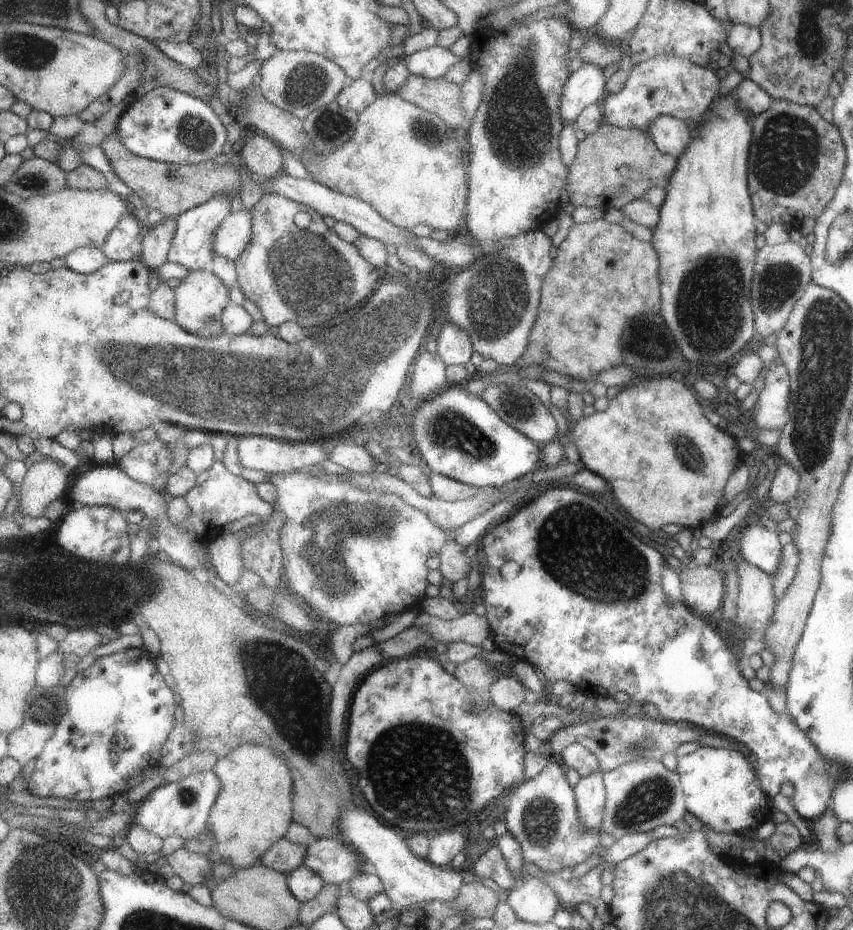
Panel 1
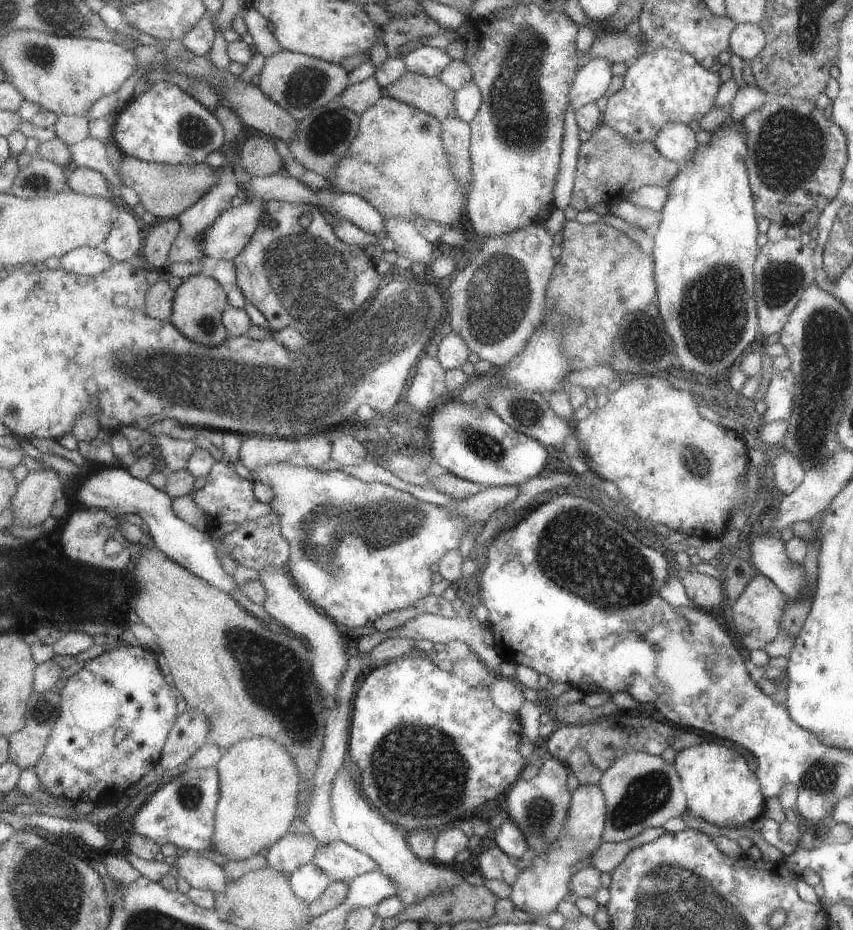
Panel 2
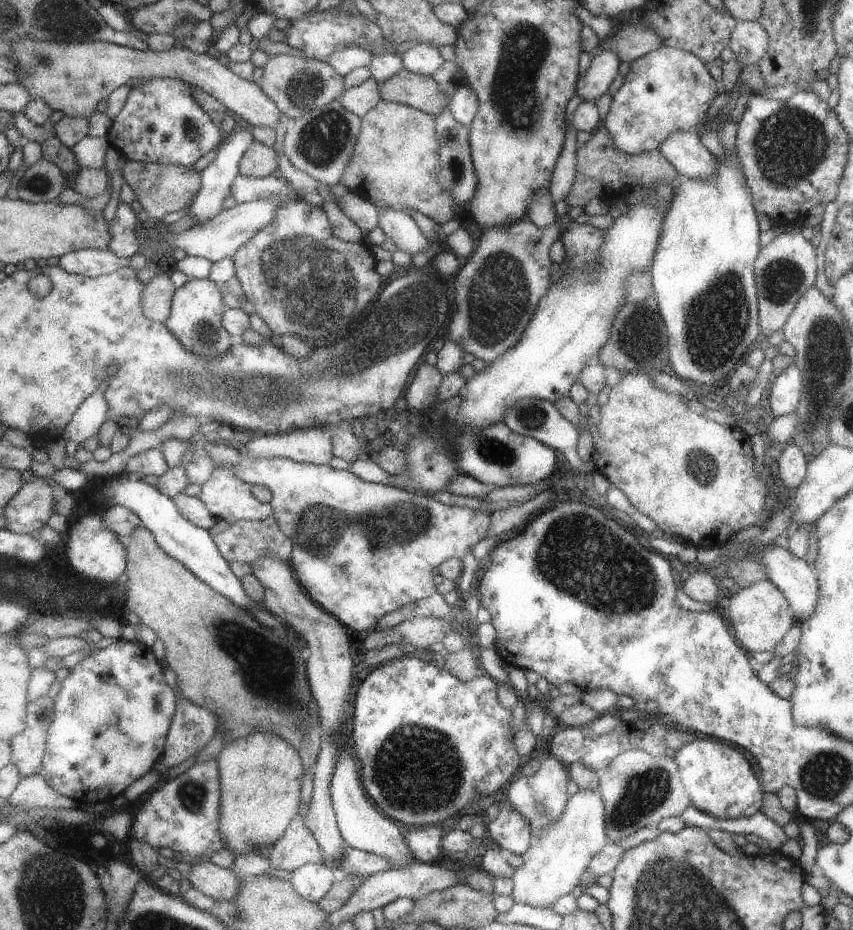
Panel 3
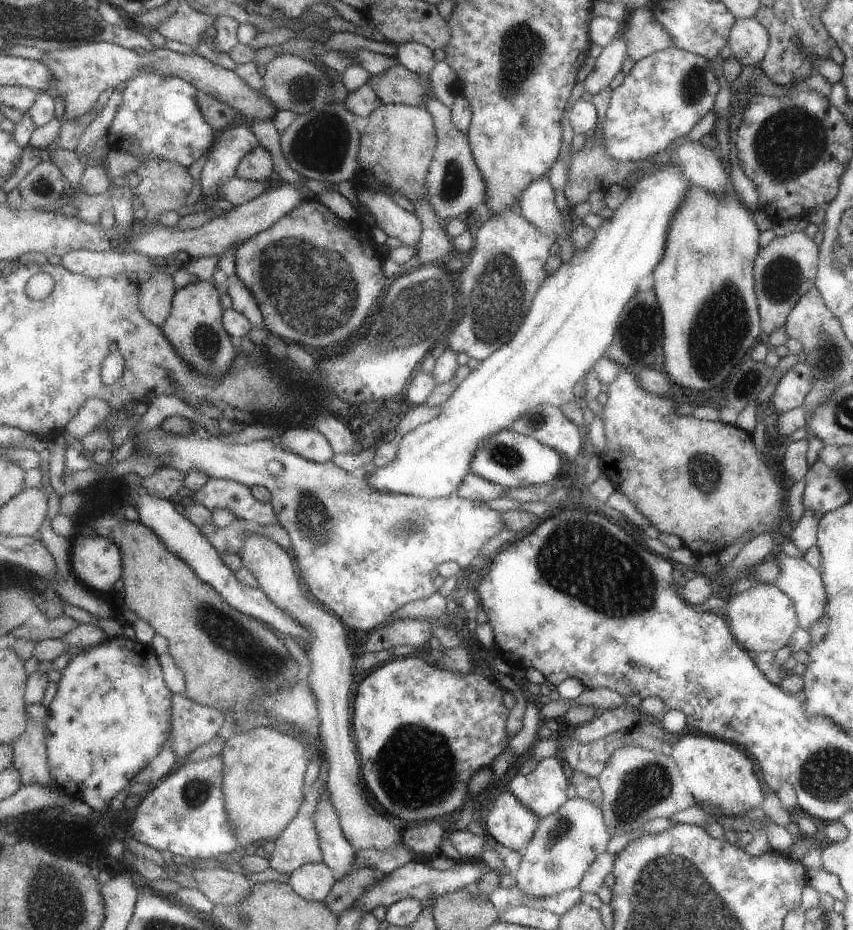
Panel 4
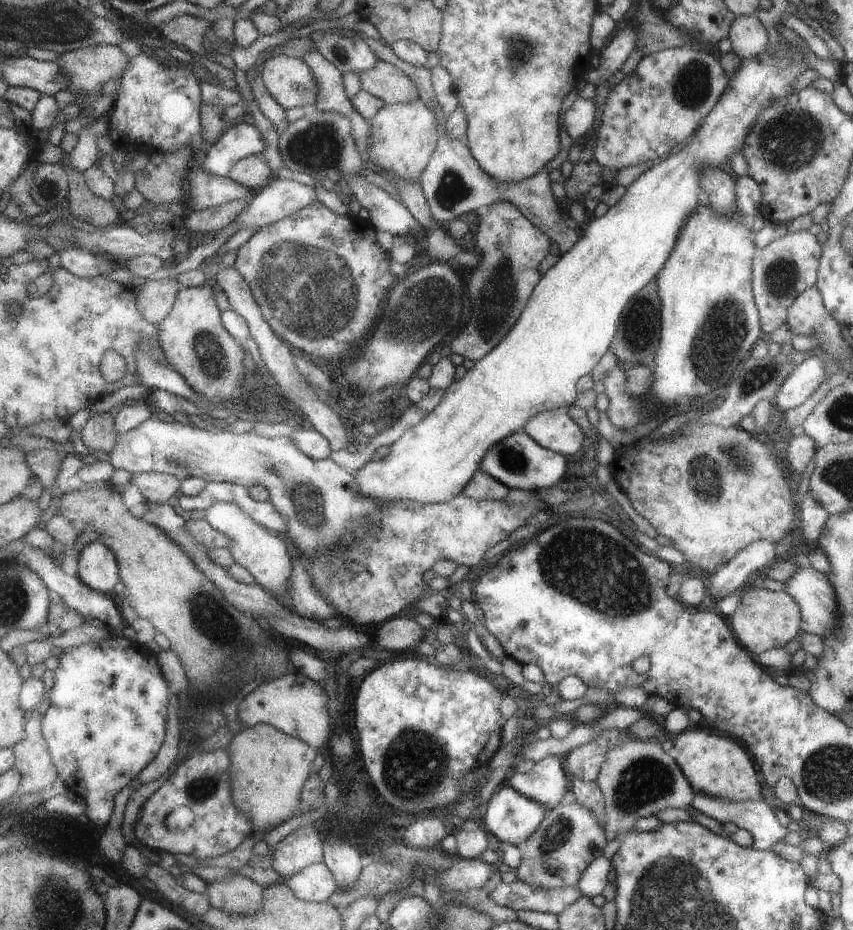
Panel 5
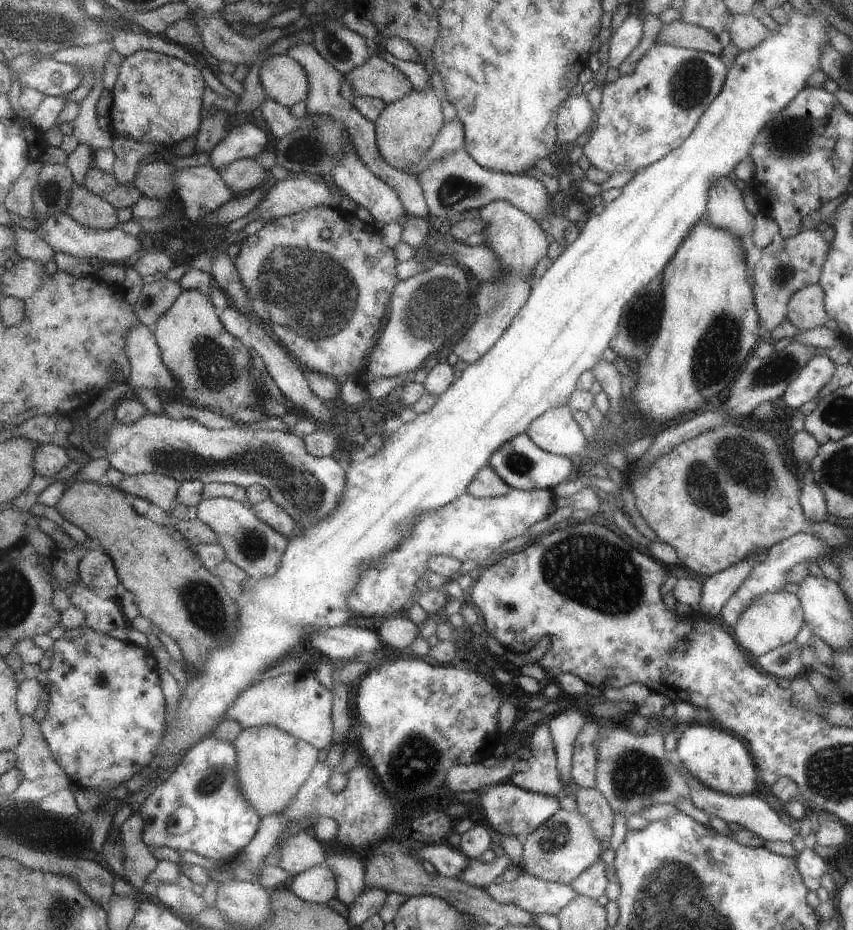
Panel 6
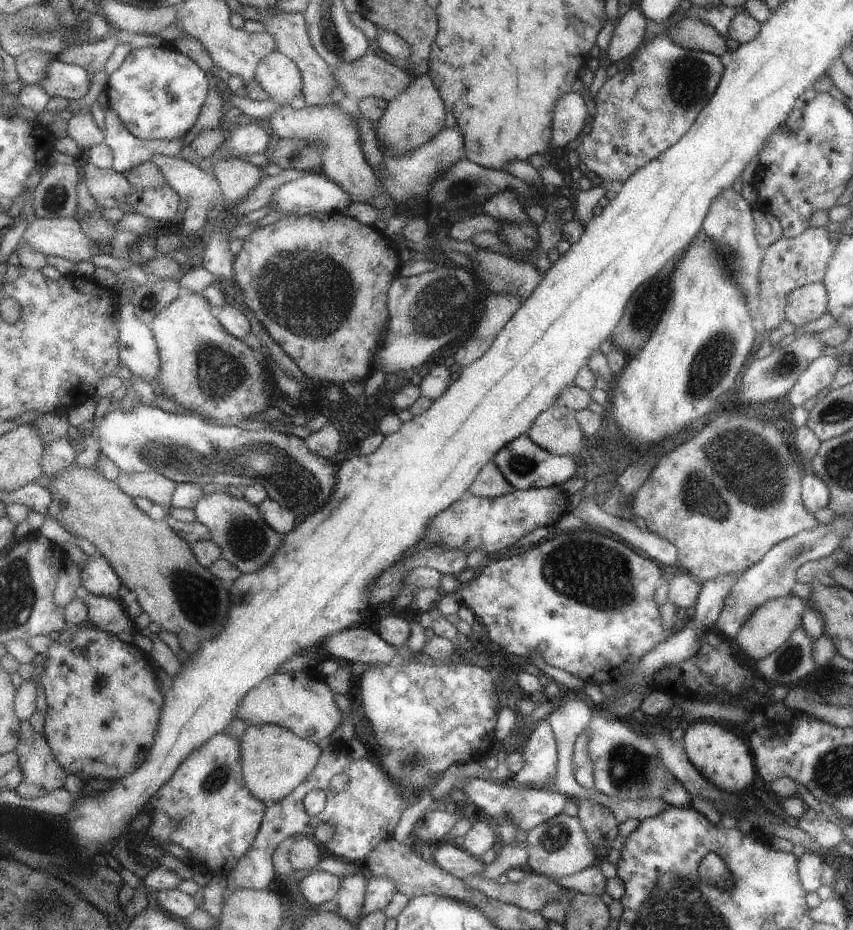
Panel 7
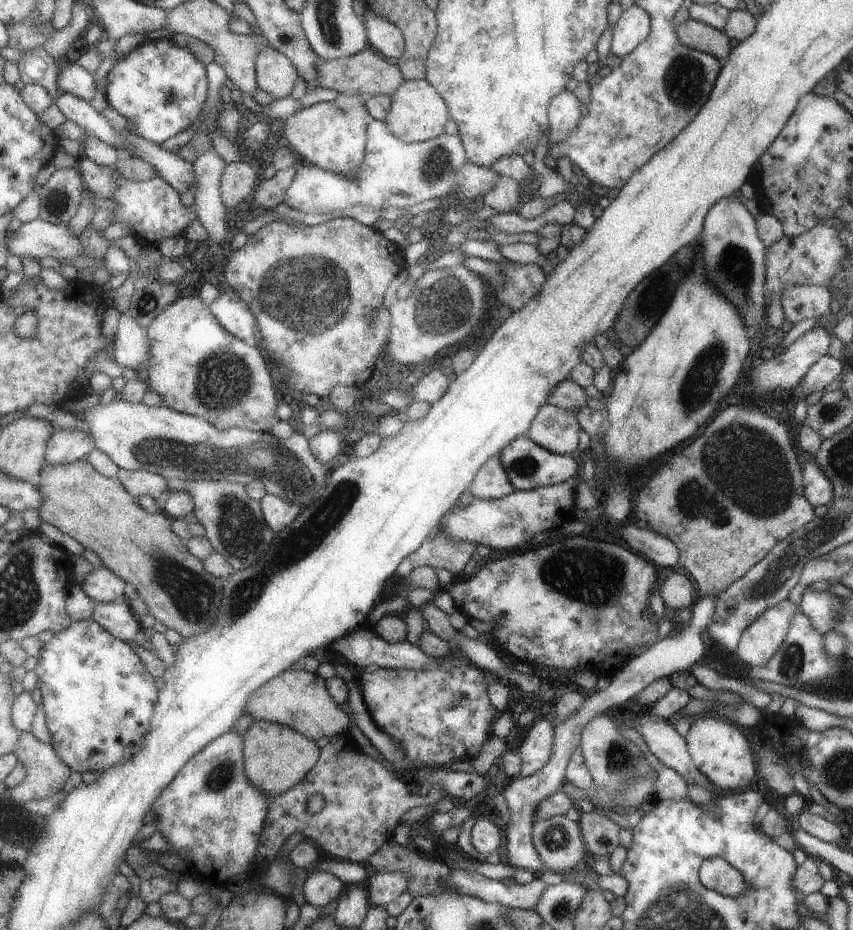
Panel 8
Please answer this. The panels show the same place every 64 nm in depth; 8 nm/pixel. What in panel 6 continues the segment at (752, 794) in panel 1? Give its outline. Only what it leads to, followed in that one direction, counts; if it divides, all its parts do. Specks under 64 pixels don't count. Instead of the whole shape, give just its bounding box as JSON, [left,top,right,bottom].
[676,726,756,796]

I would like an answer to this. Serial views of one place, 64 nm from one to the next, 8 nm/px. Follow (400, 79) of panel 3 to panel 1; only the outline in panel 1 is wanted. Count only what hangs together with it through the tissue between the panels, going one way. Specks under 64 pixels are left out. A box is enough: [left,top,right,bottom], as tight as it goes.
[391,74,471,129]

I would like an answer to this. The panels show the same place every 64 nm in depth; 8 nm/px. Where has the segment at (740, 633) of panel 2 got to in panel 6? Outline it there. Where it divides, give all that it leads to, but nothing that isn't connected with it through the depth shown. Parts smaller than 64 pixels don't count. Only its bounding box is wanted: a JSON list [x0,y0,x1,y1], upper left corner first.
[731,591,803,659]

